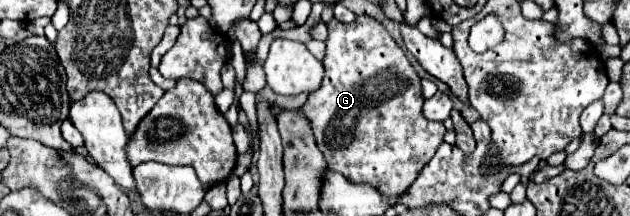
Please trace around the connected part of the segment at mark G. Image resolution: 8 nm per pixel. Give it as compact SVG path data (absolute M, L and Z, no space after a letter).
M359 16L351 24L331 20L327 24L327 52L325 52L325 78L319 90L301 106L307 118L313 122L319 150L325 154L327 166L333 172L343 174L355 184L371 184L385 198L399 196L437 152L447 128L443 122L435 122L423 116L423 92L421 78L407 60L399 44L389 36L381 22L371 16Z

